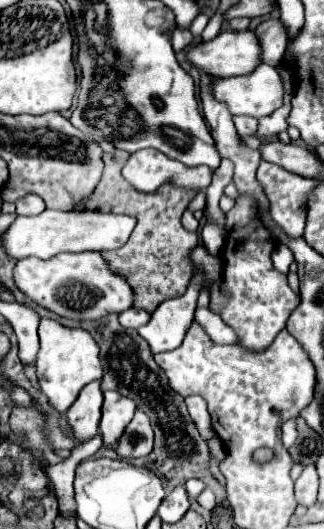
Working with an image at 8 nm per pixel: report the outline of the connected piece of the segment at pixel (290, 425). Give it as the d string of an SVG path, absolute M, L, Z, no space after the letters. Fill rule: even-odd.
M294 420L286 422L286 424L282 426L282 444L284 444L286 448L290 448L290 446L296 442L296 436L298 436L298 432L296 432L296 426L294 426Z

